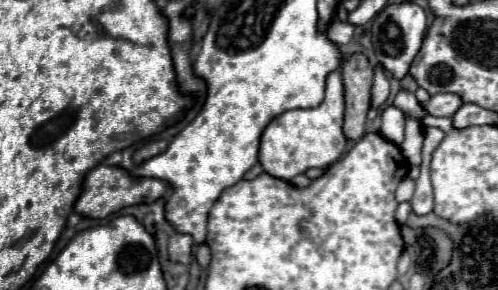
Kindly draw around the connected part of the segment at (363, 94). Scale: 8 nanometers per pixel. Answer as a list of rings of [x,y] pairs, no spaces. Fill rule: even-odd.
[[[351,54],[343,70],[345,86],[345,124],[343,134],[349,140],[359,140],[365,134],[367,110],[371,106],[371,84],[373,84],[373,66],[365,54]]]

